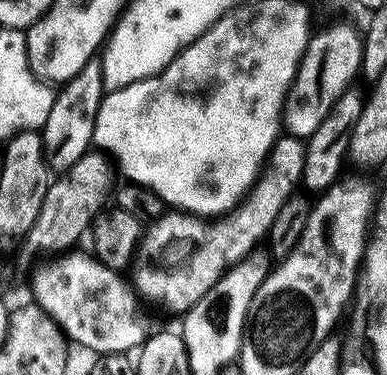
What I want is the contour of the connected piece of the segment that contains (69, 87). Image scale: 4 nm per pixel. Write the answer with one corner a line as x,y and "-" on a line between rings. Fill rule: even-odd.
95,55
83,66
79,75
60,86
53,98
51,115
40,130
41,143
45,147
45,162
54,174
60,175
70,169
93,145
95,119
101,106
101,98
106,92
105,81
101,78
101,57

